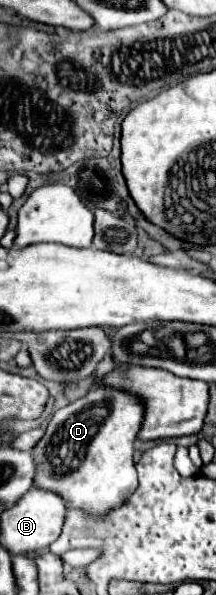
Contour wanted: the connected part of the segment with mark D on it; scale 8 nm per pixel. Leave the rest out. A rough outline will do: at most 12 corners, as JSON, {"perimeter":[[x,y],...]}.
{"perimeter":[[115,386],[57,410],[35,486],[99,518],[137,486],[145,416]]}

